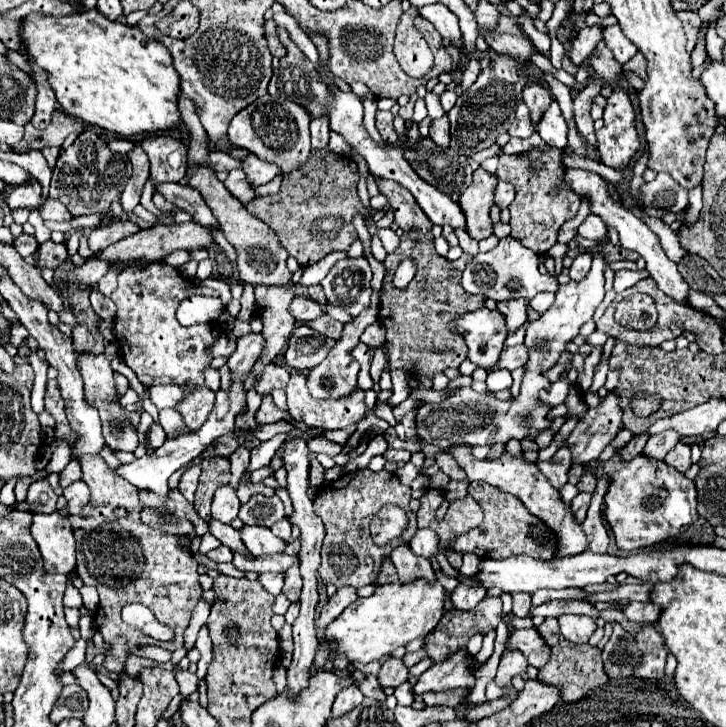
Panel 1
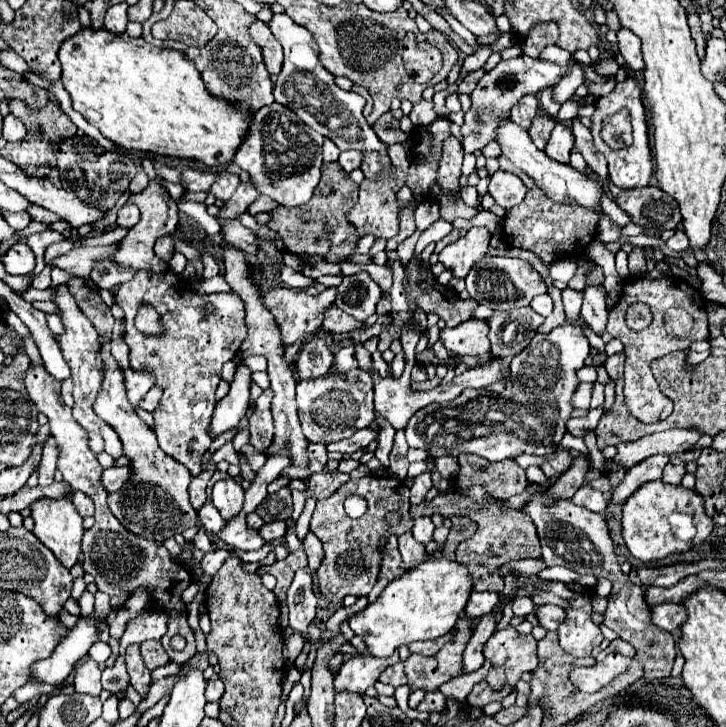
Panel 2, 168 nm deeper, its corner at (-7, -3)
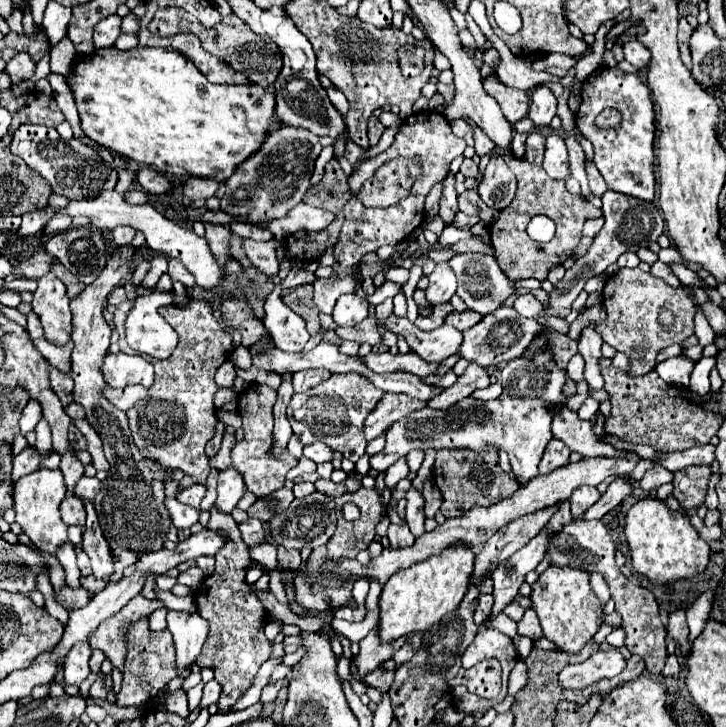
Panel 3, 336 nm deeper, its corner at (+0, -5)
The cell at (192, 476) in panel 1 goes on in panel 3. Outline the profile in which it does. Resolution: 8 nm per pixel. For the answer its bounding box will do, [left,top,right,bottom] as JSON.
[177,485,205,507]

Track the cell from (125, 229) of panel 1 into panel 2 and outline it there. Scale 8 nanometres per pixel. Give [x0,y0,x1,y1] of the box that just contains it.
[54,243,120,277]

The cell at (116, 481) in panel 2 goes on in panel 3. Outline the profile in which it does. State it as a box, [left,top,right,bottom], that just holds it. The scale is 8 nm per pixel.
[73,477,101,501]

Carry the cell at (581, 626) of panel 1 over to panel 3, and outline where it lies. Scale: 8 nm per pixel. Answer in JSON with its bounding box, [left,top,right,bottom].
[531,565,603,653]

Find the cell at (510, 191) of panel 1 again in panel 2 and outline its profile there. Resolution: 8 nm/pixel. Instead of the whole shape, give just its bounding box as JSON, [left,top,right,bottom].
[488,169,526,209]

